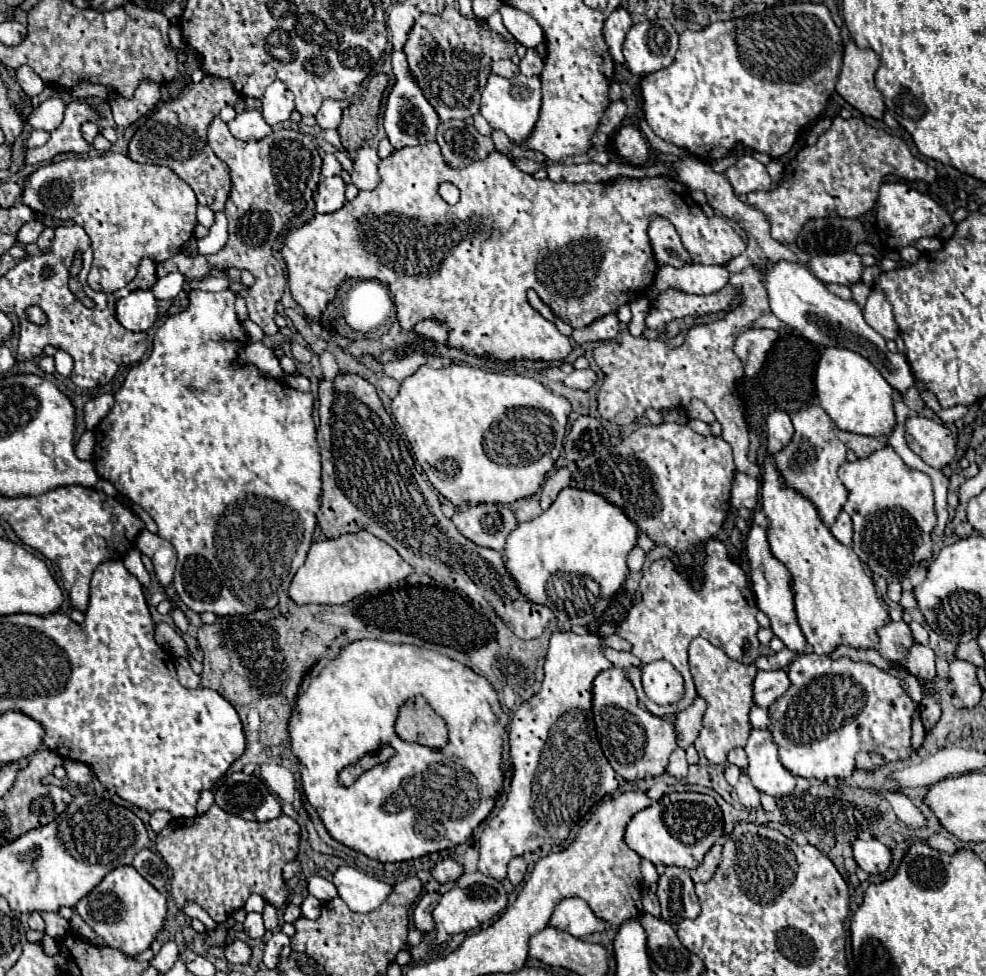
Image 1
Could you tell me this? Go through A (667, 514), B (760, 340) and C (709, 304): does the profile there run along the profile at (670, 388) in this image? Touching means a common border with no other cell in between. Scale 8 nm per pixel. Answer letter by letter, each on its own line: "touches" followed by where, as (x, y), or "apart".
A: touches (731, 450)
B: touches (740, 334)
C: touches (738, 295)

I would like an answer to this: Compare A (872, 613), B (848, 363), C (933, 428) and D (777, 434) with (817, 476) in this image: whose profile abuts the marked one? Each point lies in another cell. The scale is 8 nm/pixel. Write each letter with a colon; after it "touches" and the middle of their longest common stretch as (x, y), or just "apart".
A: touches (798, 493)
B: touches (827, 414)
C: apart
D: touches (790, 438)

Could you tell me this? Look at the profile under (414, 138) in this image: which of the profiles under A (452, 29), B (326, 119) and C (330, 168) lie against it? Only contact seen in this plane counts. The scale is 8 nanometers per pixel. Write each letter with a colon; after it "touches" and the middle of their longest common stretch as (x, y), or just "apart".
A: touches (420, 86)
B: apart
C: apart

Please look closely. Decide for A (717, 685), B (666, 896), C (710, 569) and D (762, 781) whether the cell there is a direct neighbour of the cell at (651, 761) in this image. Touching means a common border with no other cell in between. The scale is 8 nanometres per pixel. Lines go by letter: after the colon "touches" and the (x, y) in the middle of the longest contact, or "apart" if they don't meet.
A: apart
B: apart
C: touches (646, 708)
D: apart

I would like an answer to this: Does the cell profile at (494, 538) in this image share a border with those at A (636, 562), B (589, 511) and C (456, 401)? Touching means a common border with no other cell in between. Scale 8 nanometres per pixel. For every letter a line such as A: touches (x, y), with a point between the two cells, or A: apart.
A: apart
B: touches (507, 536)
C: touches (485, 503)

